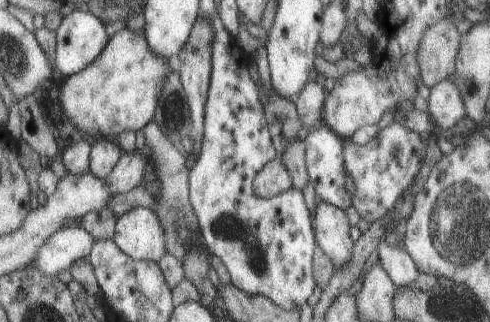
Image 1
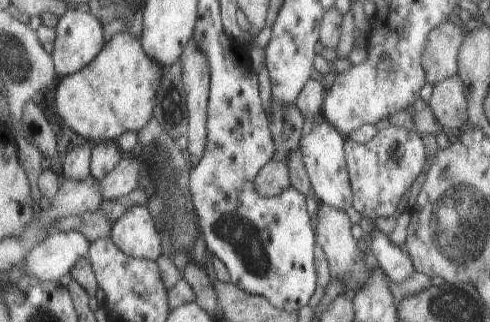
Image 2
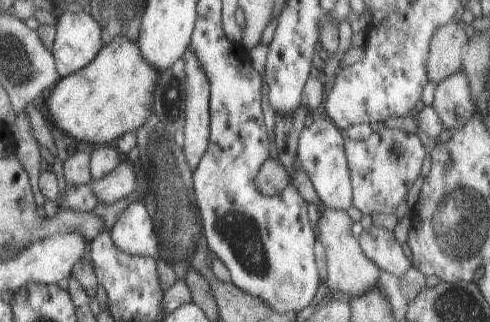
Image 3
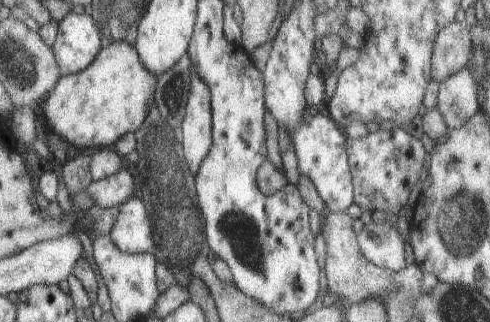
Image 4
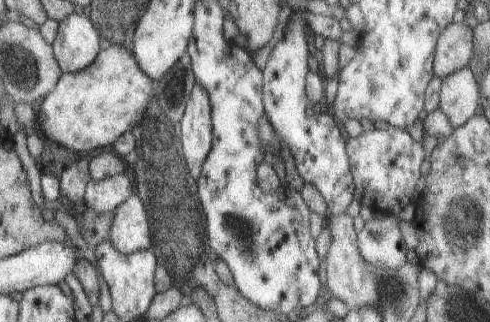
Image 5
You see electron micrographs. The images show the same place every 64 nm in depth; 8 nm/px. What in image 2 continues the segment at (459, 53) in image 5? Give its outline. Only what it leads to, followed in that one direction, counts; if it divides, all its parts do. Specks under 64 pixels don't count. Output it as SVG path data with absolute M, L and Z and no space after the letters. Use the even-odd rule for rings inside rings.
M447 20L427 34L427 46L421 66L425 72L425 82L431 86L457 76L459 48L467 34L459 26L455 26L455 22L457 20Z

